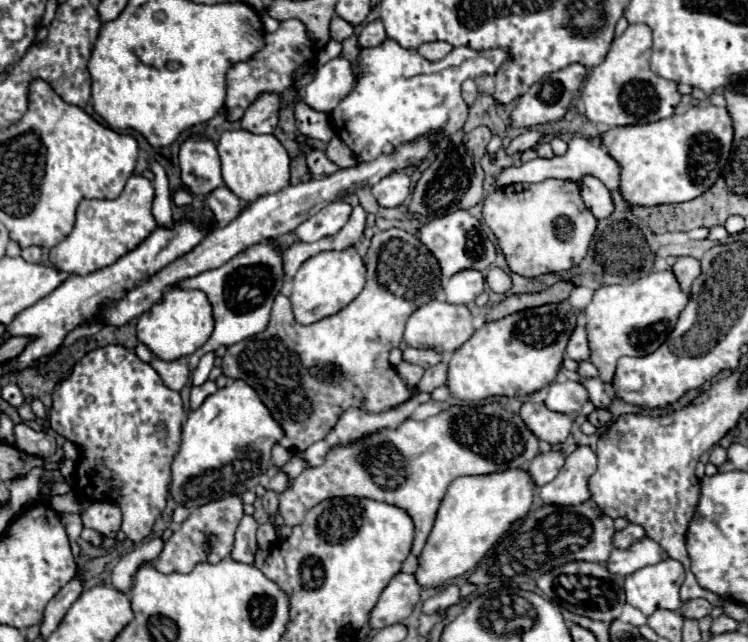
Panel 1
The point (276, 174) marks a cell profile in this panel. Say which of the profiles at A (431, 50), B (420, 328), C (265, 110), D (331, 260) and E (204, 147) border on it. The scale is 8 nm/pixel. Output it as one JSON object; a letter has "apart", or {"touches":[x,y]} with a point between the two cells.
{"A":"apart","B":"apart","C":{"touches":[257,133]},"D":"apart","E":{"touches":[220,164]}}

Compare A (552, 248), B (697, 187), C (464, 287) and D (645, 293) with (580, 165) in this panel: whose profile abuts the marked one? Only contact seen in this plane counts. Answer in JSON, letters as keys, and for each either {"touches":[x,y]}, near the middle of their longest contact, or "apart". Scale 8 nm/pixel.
{"A":{"touches":[538,181]},"B":{"touches":[616,162]},"C":"apart","D":"apart"}

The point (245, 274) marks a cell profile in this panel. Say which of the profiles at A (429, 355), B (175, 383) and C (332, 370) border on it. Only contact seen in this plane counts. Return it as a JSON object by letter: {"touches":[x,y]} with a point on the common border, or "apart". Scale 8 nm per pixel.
{"A":"apart","B":{"touches":[188,365]},"C":{"touches":[266,325]}}

